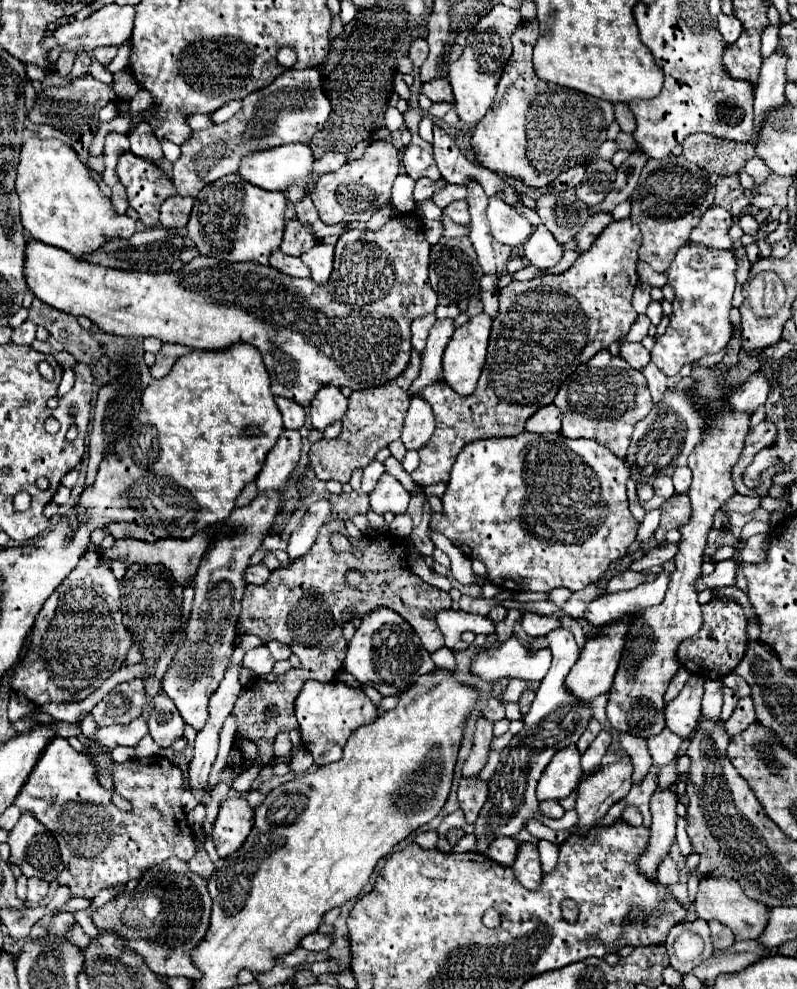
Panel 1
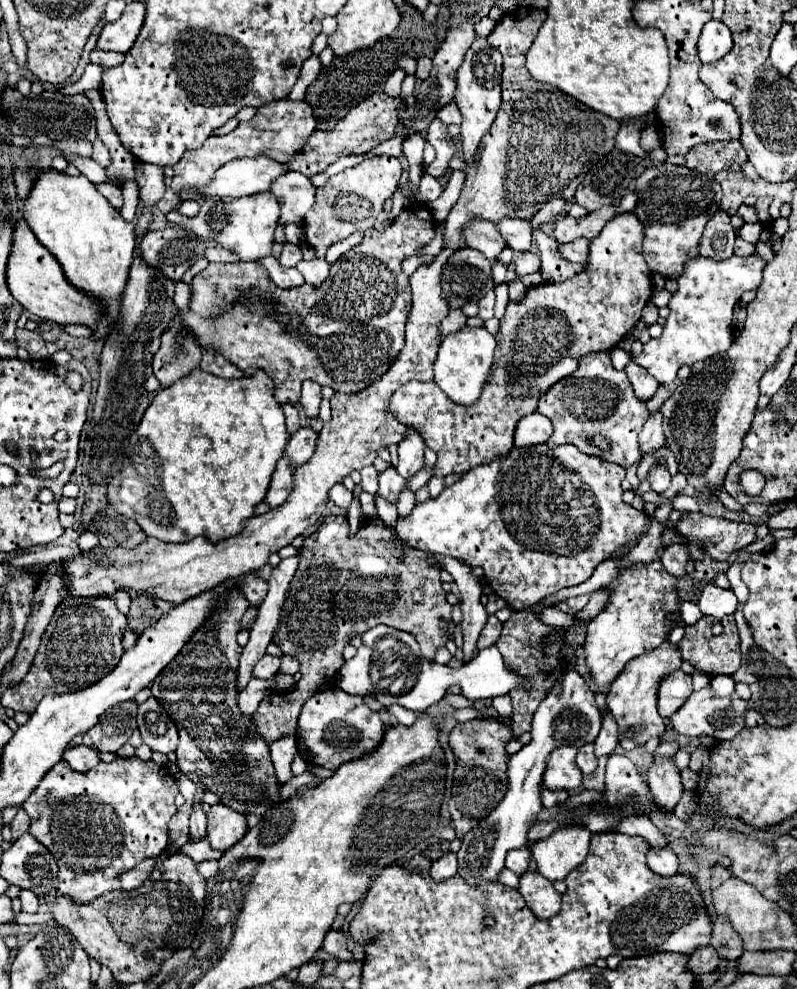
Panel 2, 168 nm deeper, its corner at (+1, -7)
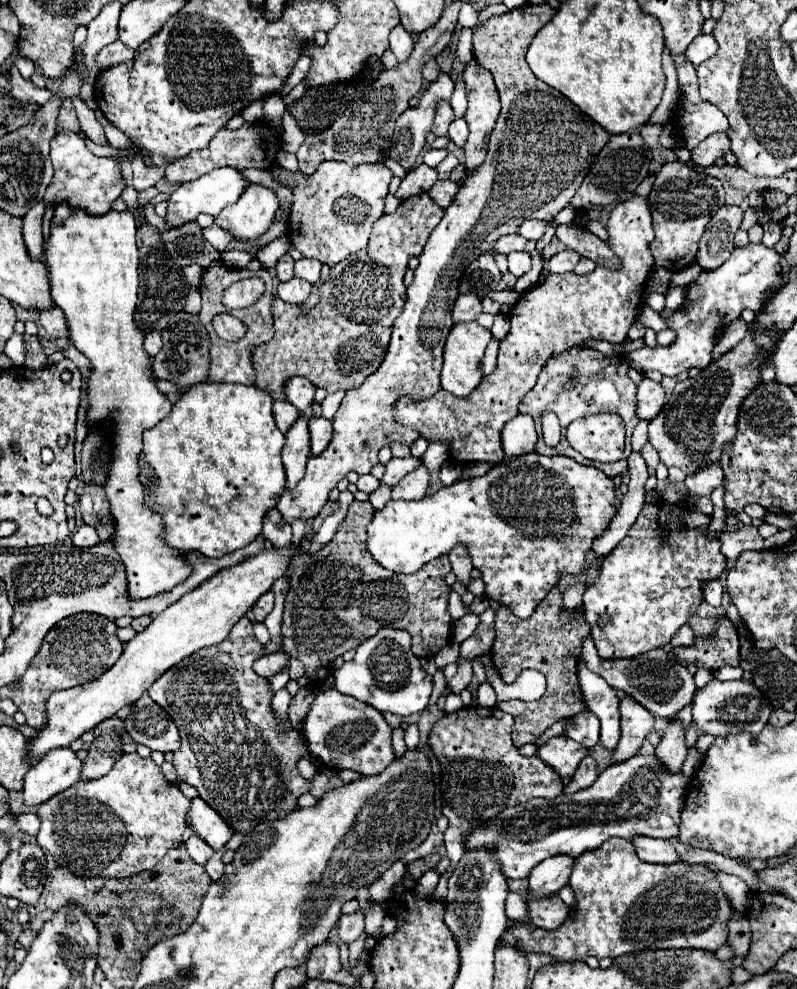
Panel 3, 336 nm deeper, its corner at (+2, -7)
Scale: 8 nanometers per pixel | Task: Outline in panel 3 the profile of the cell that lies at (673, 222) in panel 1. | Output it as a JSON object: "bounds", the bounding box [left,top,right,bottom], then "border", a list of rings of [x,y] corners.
{"bounds":[648,161,724,273],"border":[[[672,161],[664,163],[656,173],[654,187],[648,195],[648,207],[654,221],[654,241],[650,251],[656,267],[664,267],[672,273],[690,267],[696,261],[698,241],[704,233],[706,223],[714,217],[716,209],[724,205],[724,189],[716,177],[696,171],[688,163]]]}

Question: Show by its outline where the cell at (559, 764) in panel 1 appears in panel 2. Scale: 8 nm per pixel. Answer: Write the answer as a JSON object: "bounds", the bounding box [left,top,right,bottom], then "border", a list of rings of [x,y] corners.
{"bounds":[543,747,583,791],"border":[[[561,747],[561,749],[555,749],[549,755],[545,777],[543,777],[543,783],[545,783],[547,789],[565,789],[565,791],[569,791],[569,789],[581,787],[583,775],[577,769],[575,755],[577,755],[575,747]]]}

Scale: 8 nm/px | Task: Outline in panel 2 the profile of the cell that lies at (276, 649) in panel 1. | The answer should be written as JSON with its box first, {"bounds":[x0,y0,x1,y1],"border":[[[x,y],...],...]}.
{"bounds":[281,655,299,675],"border":[[[283,655],[281,657],[281,671],[287,673],[287,675],[295,675],[299,671],[299,661],[295,657],[289,657],[289,655]]]}

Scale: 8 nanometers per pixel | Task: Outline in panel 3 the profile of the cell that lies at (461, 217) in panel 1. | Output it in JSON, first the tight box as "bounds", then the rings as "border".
{"bounds":[490,233,526,255],"border":[[[514,233],[514,235],[504,235],[504,237],[500,237],[500,239],[494,243],[490,255],[496,255],[496,253],[508,255],[508,253],[512,253],[512,251],[522,251],[524,245],[526,245],[526,239],[524,239],[524,237],[516,235],[516,233]]]}

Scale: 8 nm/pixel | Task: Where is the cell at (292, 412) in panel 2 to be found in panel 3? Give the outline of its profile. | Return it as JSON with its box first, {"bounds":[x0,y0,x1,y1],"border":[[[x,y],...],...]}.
{"bounds":[274,401,300,433],"border":[[[288,401],[274,403],[274,419],[276,419],[276,425],[282,433],[286,433],[296,423],[298,417],[300,417],[300,413],[292,403],[288,403]]]}

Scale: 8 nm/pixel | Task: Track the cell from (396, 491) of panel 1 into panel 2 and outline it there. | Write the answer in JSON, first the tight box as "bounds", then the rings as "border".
{"bounds":[379,467,405,503],"border":[[[389,467],[383,473],[379,473],[379,495],[387,501],[395,503],[401,487],[405,487],[405,479],[397,473],[395,467]]]}

